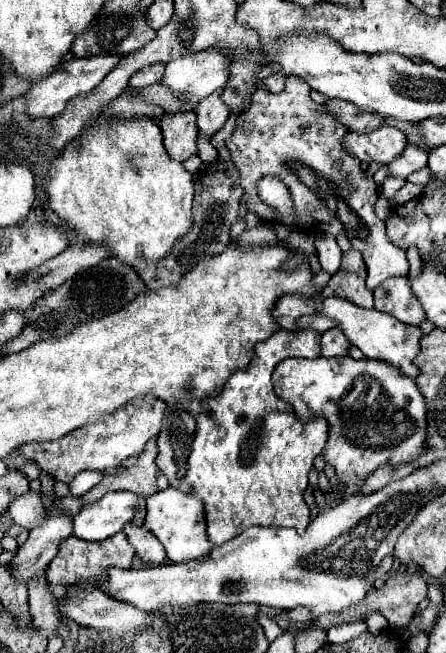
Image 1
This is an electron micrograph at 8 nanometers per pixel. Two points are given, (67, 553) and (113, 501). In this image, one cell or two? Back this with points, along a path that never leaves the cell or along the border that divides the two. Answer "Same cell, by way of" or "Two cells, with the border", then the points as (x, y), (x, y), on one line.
Two cells, with the border (73, 535), (89, 543), (100, 543), (102, 540), (107, 540), (122, 531)

